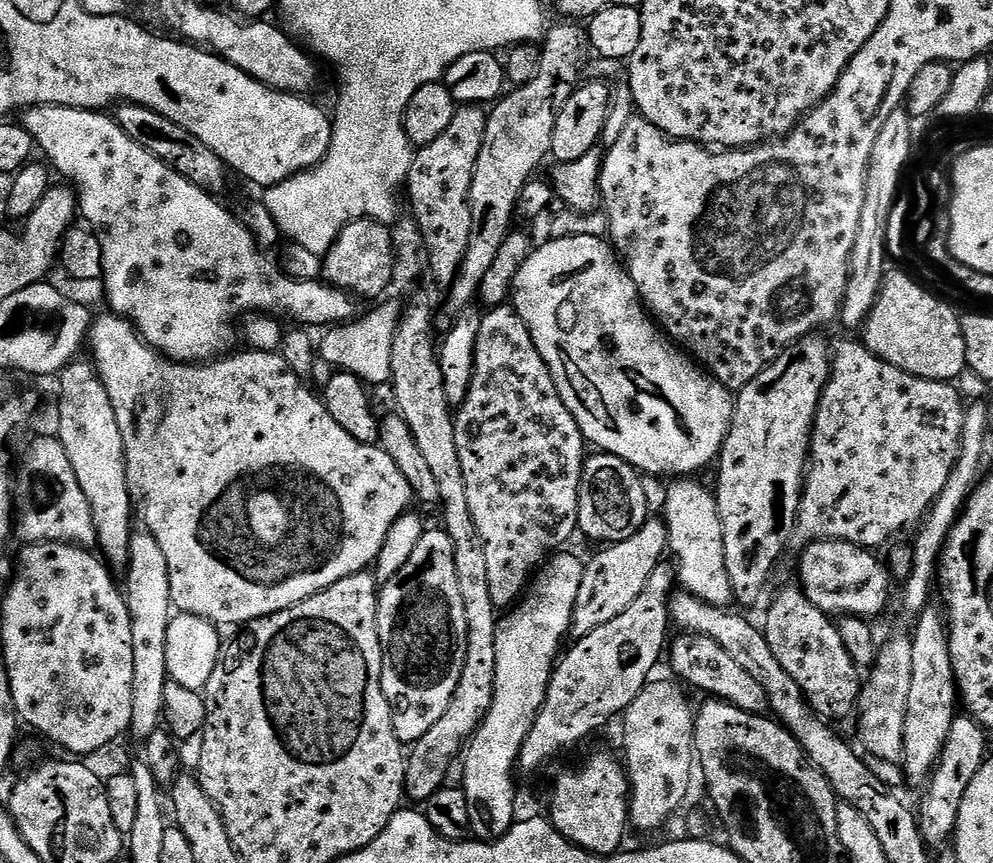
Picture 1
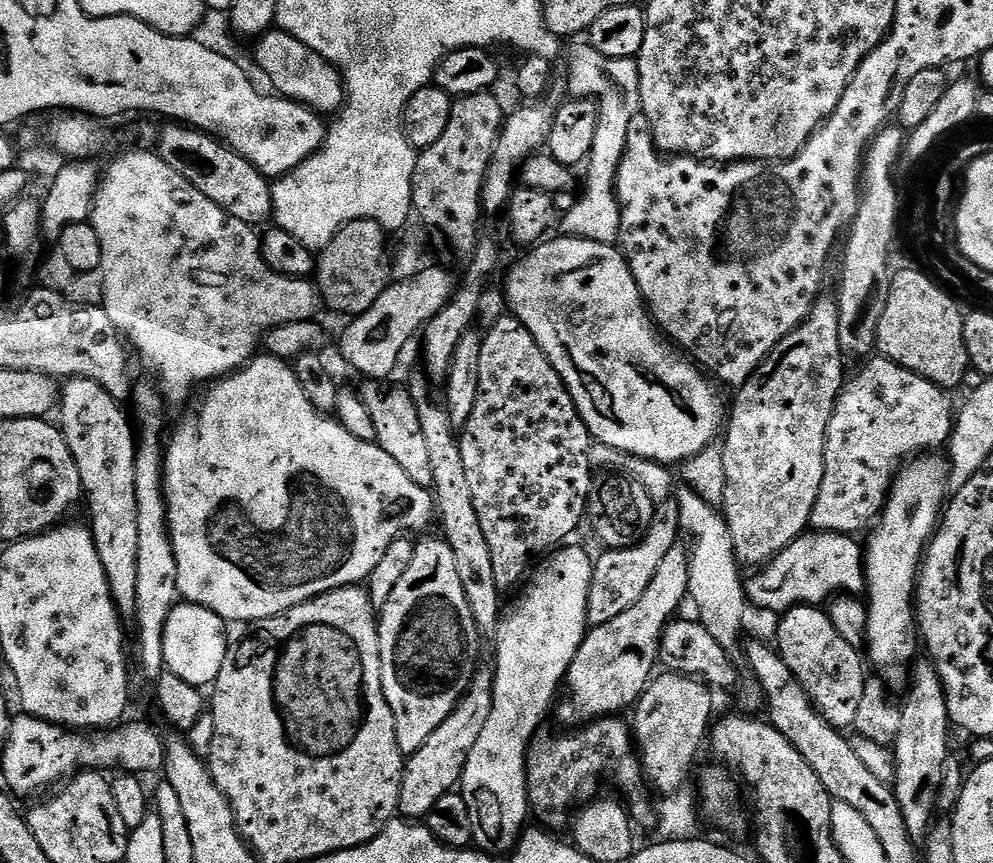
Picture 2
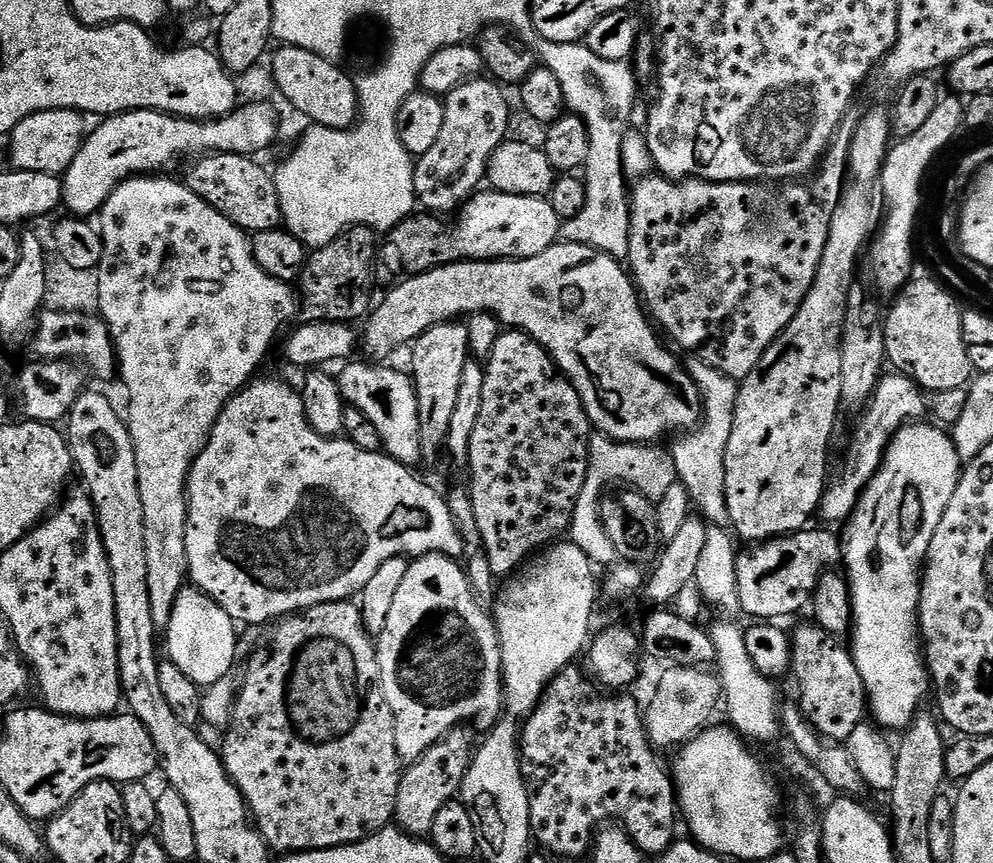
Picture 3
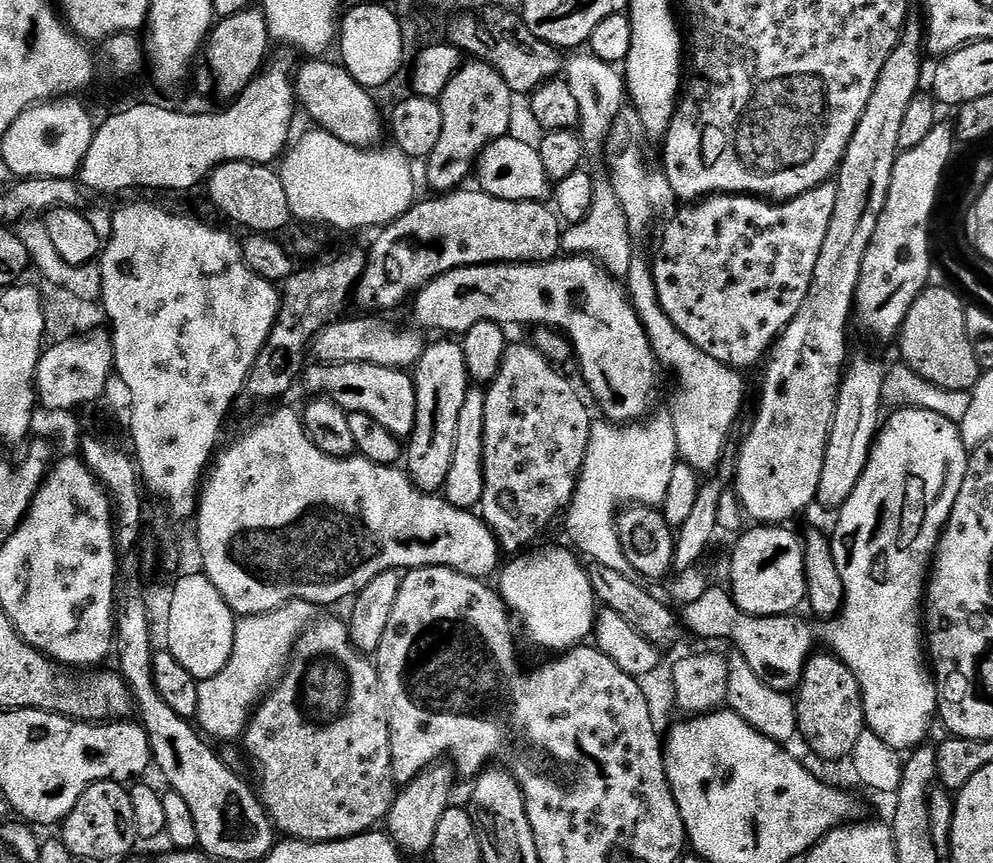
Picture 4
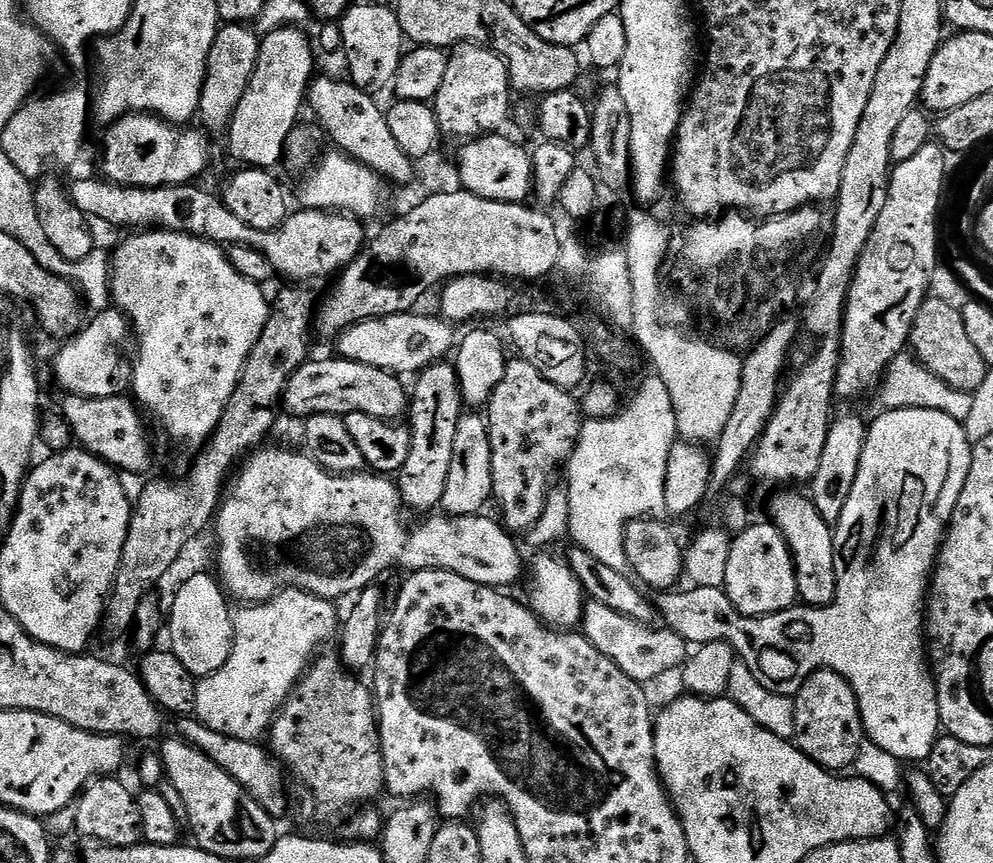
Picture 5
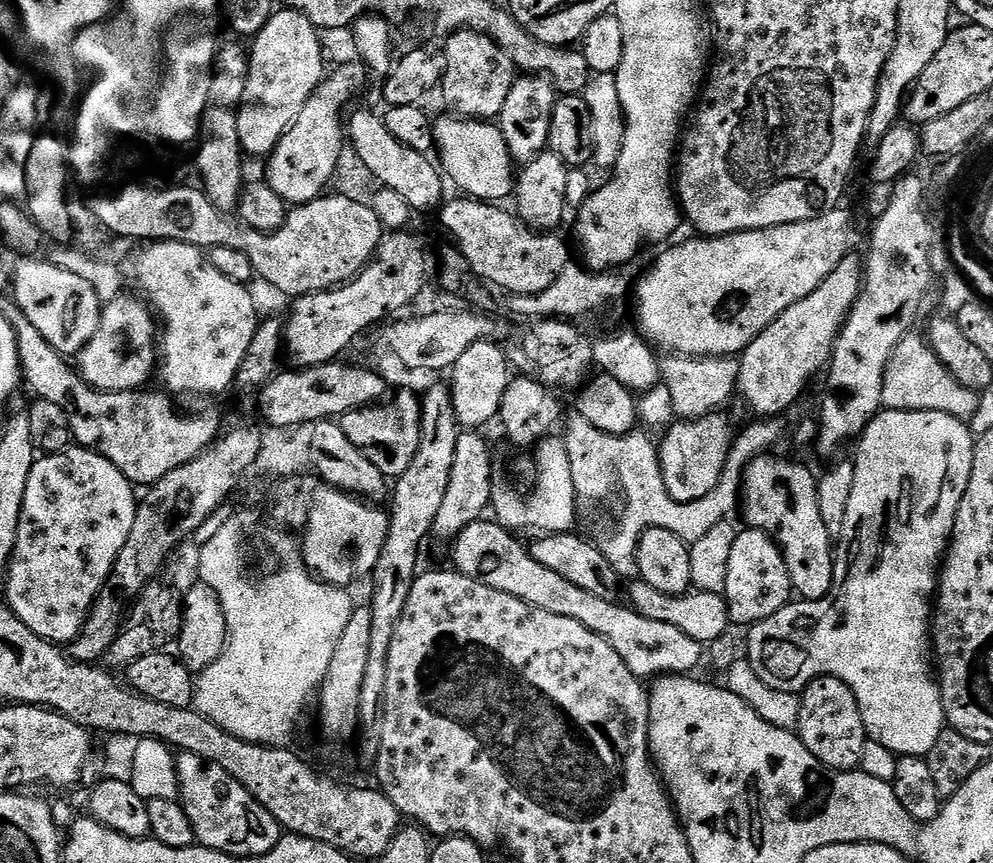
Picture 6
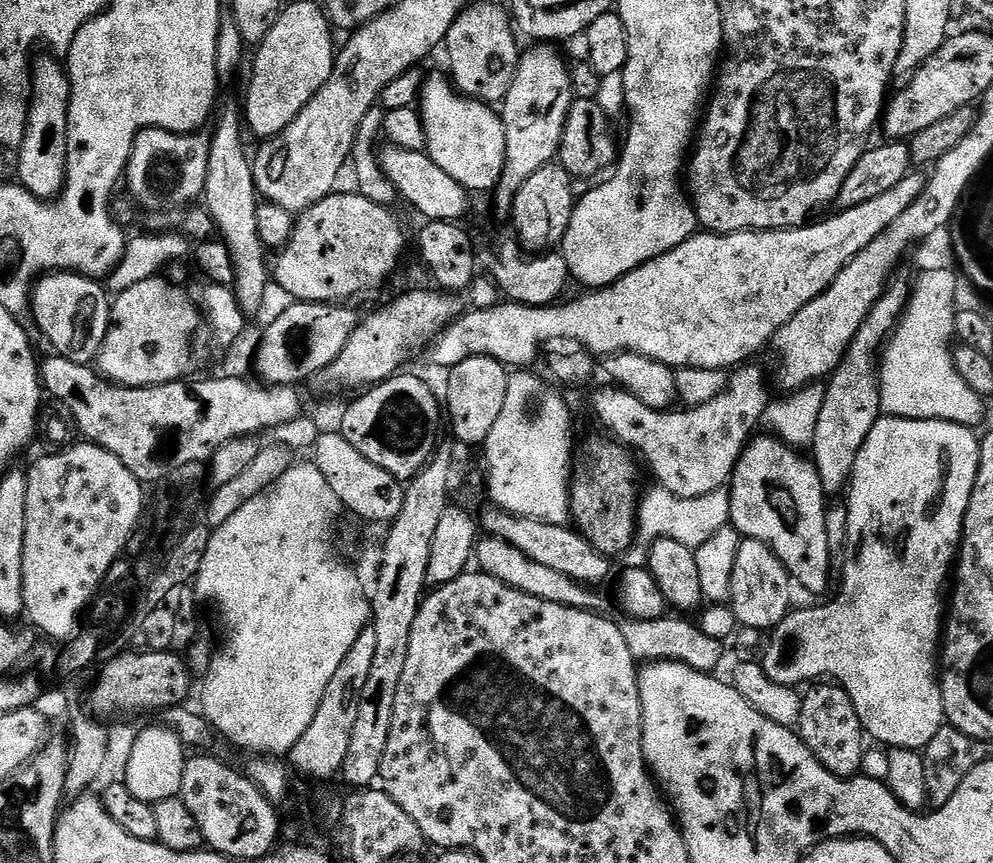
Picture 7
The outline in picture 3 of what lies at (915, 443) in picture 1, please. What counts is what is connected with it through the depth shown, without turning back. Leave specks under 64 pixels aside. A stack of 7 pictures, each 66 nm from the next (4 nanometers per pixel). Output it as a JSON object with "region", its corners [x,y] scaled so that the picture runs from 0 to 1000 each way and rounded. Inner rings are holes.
{"region":[[[891,433],[887,436],[880,457],[874,462],[870,476],[865,479],[862,497],[858,501],[858,516],[854,519],[854,534],[846,542],[846,548],[839,550],[833,557],[830,576],[826,579],[824,590],[825,601],[835,603],[843,610],[849,608],[862,583],[866,579],[866,571],[880,554],[882,546],[890,533],[890,524],[894,513],[898,511],[905,496],[911,491],[926,489],[932,486],[937,468],[933,462],[933,455],[925,445],[909,433]],[[898,435],[898,436],[897,436]],[[932,462],[932,465],[931,465]],[[842,552],[842,553],[841,553]]]}

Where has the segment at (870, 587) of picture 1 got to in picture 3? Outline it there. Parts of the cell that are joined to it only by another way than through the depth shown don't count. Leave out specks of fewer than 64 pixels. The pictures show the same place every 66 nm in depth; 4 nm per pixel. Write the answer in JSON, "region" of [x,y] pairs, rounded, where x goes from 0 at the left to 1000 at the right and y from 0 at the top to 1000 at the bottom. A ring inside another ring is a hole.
{"region":[[[818,615],[800,616],[796,621],[782,621],[780,626],[761,628],[742,643],[742,681],[746,710],[758,714],[756,717],[761,721],[781,721],[784,714],[798,714],[817,701],[827,667],[835,656],[845,655],[848,649],[846,621],[843,618]]]}

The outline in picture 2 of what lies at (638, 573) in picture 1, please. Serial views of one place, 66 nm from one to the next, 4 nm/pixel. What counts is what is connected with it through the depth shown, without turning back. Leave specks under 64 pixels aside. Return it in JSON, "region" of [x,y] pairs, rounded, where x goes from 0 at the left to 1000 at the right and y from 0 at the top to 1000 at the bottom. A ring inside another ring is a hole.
{"region":[[[674,577],[660,585],[653,618],[645,622],[638,634],[631,636],[630,642],[620,637],[605,638],[605,644],[599,645],[596,656],[596,673],[592,693],[593,724],[609,723],[622,716],[626,707],[634,707],[634,702],[638,702],[638,698],[647,693],[651,679],[655,679],[655,670],[659,670],[659,664],[663,662],[667,647],[671,647],[675,633],[679,633],[686,621],[684,586],[680,578]]]}

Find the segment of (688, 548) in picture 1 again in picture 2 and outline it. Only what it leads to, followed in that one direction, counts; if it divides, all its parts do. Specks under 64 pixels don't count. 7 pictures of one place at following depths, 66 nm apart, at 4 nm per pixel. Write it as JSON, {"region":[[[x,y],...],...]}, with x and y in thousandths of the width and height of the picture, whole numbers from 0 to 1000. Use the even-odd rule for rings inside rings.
{"region":[[[695,564],[685,565],[681,572],[684,607],[686,615],[697,623],[694,694],[696,699],[699,698],[703,707],[702,717],[722,740],[723,746],[735,758],[742,757],[747,746],[745,732],[749,723],[753,694],[747,667],[745,672],[743,663],[745,655],[739,642],[733,606],[722,587],[707,579]]]}

